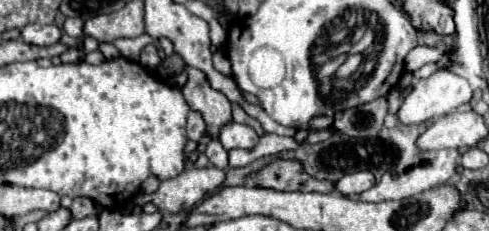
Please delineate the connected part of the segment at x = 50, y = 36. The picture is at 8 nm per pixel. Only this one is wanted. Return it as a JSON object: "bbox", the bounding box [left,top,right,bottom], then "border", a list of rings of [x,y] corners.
{"bbox":[21,24,61,46],"border":[[[29,24],[21,30],[21,38],[35,46],[51,46],[57,44],[61,38],[61,30],[55,24],[41,26],[41,24]]]}

